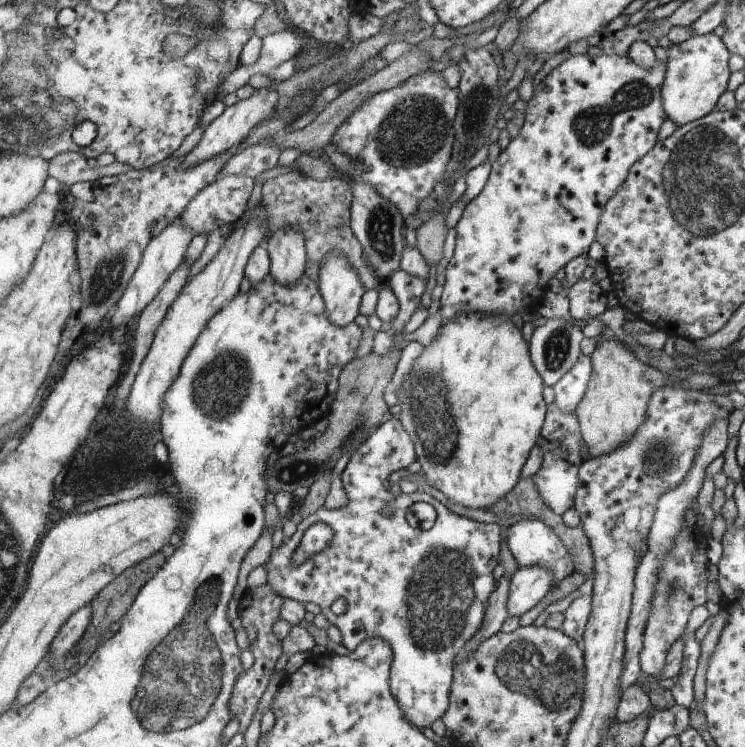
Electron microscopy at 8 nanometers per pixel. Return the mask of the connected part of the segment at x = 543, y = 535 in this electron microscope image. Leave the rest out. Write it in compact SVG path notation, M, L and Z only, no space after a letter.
M524 517L524 519L508 527L507 531L508 546L519 564L519 568L541 565L549 567L556 574L556 580L551 590L552 593L563 578L576 570L575 564L571 560L569 549L565 548L565 544L561 542L561 538L545 522Z

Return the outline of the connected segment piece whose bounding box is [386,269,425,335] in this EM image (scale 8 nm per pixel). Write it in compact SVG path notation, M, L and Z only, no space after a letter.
M399 269L386 283L397 295L401 307L397 318L391 324L391 333L395 335L402 332L403 326L411 320L415 310L420 308L419 300L425 294L425 280Z

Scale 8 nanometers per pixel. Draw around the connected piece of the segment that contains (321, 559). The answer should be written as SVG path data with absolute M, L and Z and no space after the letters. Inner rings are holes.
M388 417L385 422L383 422L383 424L357 450L355 450L355 452L353 452L351 459L341 475L348 498L347 506L345 508L332 511L327 510L326 508L319 509L312 515L309 515L306 519L297 521L297 530L289 538L285 538L279 547L274 548L270 561L264 566L264 568L267 572L267 584L271 584L273 590L276 591L277 594L280 594L284 599L295 599L303 604L312 602L319 605L321 612L325 613L332 624L340 629L343 638L341 643L345 647L353 648L360 645L363 641L364 635L368 634L373 634L373 636L385 639L389 642L394 654L391 672L392 693L401 708L404 710L406 717L422 729L429 727L429 725L433 724L435 720L443 718L445 711L449 708L457 658L464 646L476 636L477 632L479 632L480 628L486 621L491 596L496 592L499 581L495 580L495 574L493 574L493 572L495 572L497 564L501 562L501 558L499 558L499 556L501 556L501 525L493 522L477 522L477 520L472 520L471 518L455 514L455 512L449 510L443 502L439 502L437 498L433 498L420 488L415 492L407 494L407 498L403 498L403 496L395 496L395 494L385 486L385 482L387 482L387 478L389 478L395 470L405 468L405 466L409 466L409 464L413 464L415 460L418 460L418 454L415 454L415 449L416 444L413 442L412 436L408 433L408 430L405 430L401 420ZM419 501L430 504L437 514L433 526L428 530L413 528L413 526L407 522L407 512L409 512L409 508L411 508L415 502ZM387 505L391 506L392 513L389 516L383 516L383 514L381 514L381 510L383 510ZM317 523L325 523L333 528L334 537L332 538L332 544L326 549L323 549L320 553L310 556L310 559L305 560L305 562L297 564L294 561L296 550L300 548L301 541L304 540L304 534L308 532L309 528ZM339 598L345 599L347 608L344 613L337 615L331 612L331 604L333 604L335 600L339 600Z

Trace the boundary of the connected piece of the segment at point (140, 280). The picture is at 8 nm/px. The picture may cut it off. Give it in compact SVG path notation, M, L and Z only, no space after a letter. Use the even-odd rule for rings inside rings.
M181 218L168 224L160 235L152 238L144 252L143 260L128 284L128 290L120 301L119 310L113 317L112 324L117 327L126 324L133 316L143 312L146 306L161 292L169 277L186 260L188 248L196 234L194 230L182 225Z

